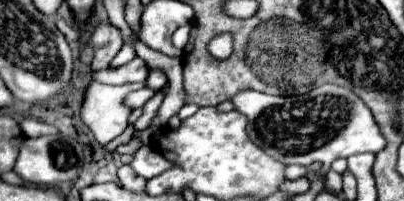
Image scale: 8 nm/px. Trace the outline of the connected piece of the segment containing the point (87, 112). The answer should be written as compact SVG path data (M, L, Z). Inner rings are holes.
M91 82L87 86L81 104L81 120L91 128L95 140L107 144L123 134L123 130L127 128L127 118L131 114L131 110L123 106L123 98L139 88L141 86L137 84L109 86L99 82ZM91 118L95 118L95 122L103 122L103 126L91 126Z

